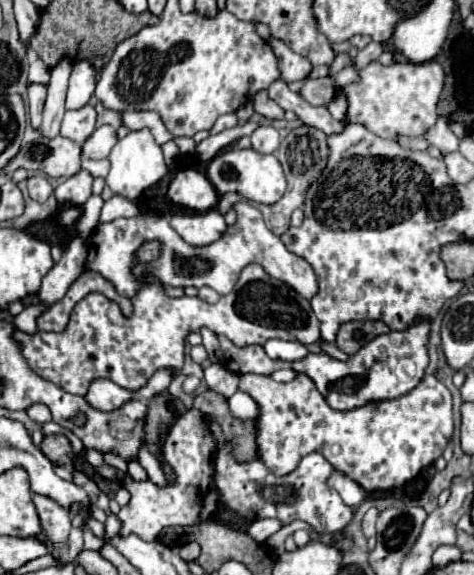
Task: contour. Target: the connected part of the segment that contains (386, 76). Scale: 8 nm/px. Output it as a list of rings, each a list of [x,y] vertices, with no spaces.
[[[372,62],[360,72],[360,82],[342,88],[348,96],[348,122],[356,122],[366,126],[370,132],[376,132],[384,138],[396,138],[398,134],[418,138],[428,130],[438,114],[436,104],[442,92],[444,72],[438,62],[400,62],[382,66],[380,62]]]

